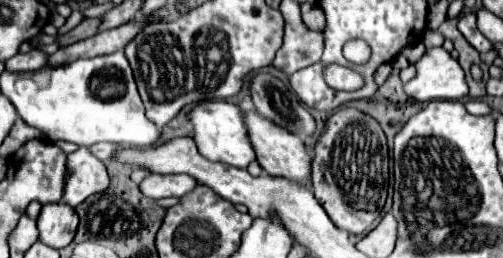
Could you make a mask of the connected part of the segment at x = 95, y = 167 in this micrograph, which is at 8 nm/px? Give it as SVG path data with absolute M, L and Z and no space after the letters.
M87 148L67 156L67 180L61 202L69 206L81 204L87 196L103 192L109 186L109 174L101 160L97 160Z

